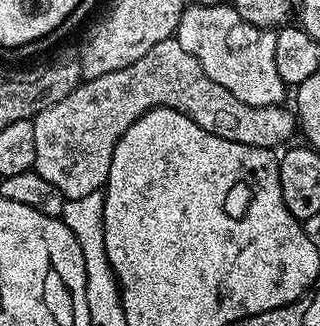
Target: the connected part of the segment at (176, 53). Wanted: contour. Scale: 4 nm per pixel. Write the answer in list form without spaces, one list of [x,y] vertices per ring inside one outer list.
[[[172,37],[161,41],[161,45],[153,45],[141,61],[125,65],[125,69],[80,82],[69,97],[35,116],[31,120],[37,149],[34,171],[45,177],[49,185],[57,185],[64,200],[85,197],[100,190],[107,182],[117,141],[121,141],[125,129],[129,129],[133,121],[154,107],[180,111],[201,125],[201,129],[225,137],[225,141],[237,141],[250,147],[282,148],[288,142],[286,139],[297,131],[294,110],[286,111],[283,105],[250,107],[237,101],[229,89],[221,89],[217,81],[207,76],[197,57],[185,53],[178,39]]]

